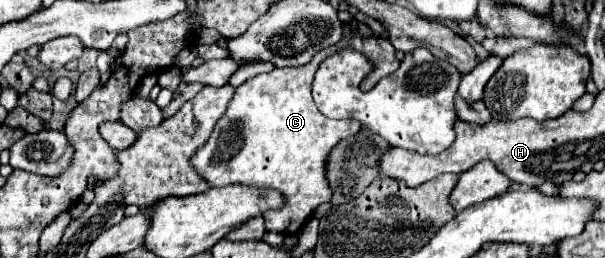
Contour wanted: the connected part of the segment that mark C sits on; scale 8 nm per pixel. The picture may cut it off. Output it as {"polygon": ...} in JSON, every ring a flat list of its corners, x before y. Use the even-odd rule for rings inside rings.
{"polygon":[[345,25,343,39,329,51,319,51,303,67,283,67,271,73,261,73,247,79,237,87,227,113,217,121,211,137,191,157,193,169,211,185,251,185,263,189,277,189,285,205,275,211,265,211,265,229,275,233,297,235,309,215,321,205,331,201,331,189,325,177,325,159,341,139,355,135,361,125,357,121,331,121,327,119,313,101,311,83,321,61,339,49,355,49,371,59,373,71,362,81,362,91,371,90,380,79,390,75,399,67,395,49,387,39,363,39,359,31,351,33]]}

